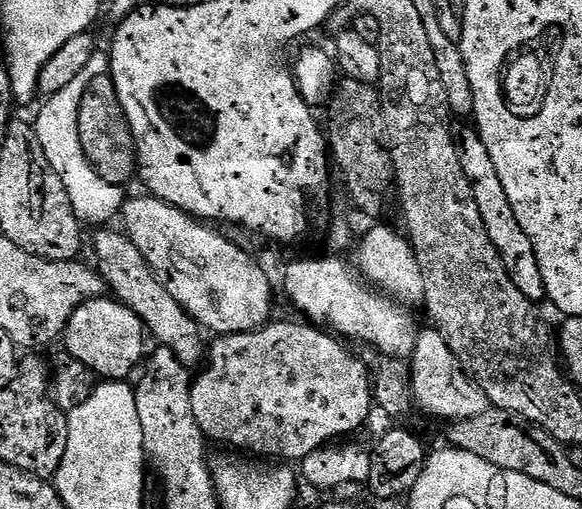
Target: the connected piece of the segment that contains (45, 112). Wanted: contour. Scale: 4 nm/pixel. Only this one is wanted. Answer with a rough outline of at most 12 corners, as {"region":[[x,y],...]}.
{"region":[[96,57],[33,119],[80,224],[107,225],[123,187],[81,147],[85,89],[109,63]]}

